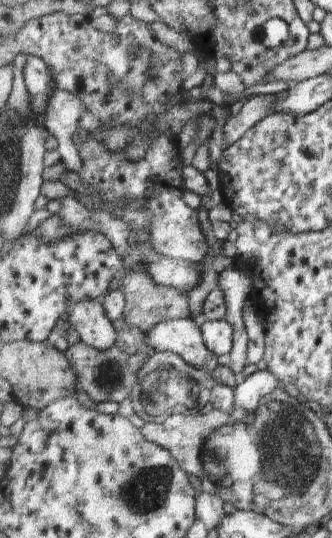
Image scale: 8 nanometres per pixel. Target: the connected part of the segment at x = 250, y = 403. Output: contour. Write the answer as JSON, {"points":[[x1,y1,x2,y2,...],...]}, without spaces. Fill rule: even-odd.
{"points":[[268,368,257,370,248,378,240,380,235,389,236,410,244,408,245,417,257,417,261,400,280,386,280,379]]}

